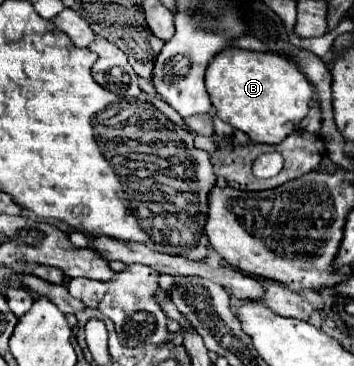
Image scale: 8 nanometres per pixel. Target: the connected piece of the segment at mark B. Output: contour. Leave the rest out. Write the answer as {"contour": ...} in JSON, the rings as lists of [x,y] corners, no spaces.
{"contour":[[[226,48],[214,56],[206,70],[206,88],[216,116],[244,132],[252,144],[280,144],[290,132],[298,130],[312,100],[312,84],[290,60],[240,48]]]}

